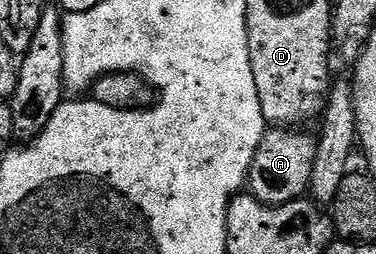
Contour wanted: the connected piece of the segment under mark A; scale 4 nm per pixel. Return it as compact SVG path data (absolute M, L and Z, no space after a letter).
M272 128L264 135L248 173L247 189L267 206L281 206L303 199L309 193L314 172L317 139L296 128Z

